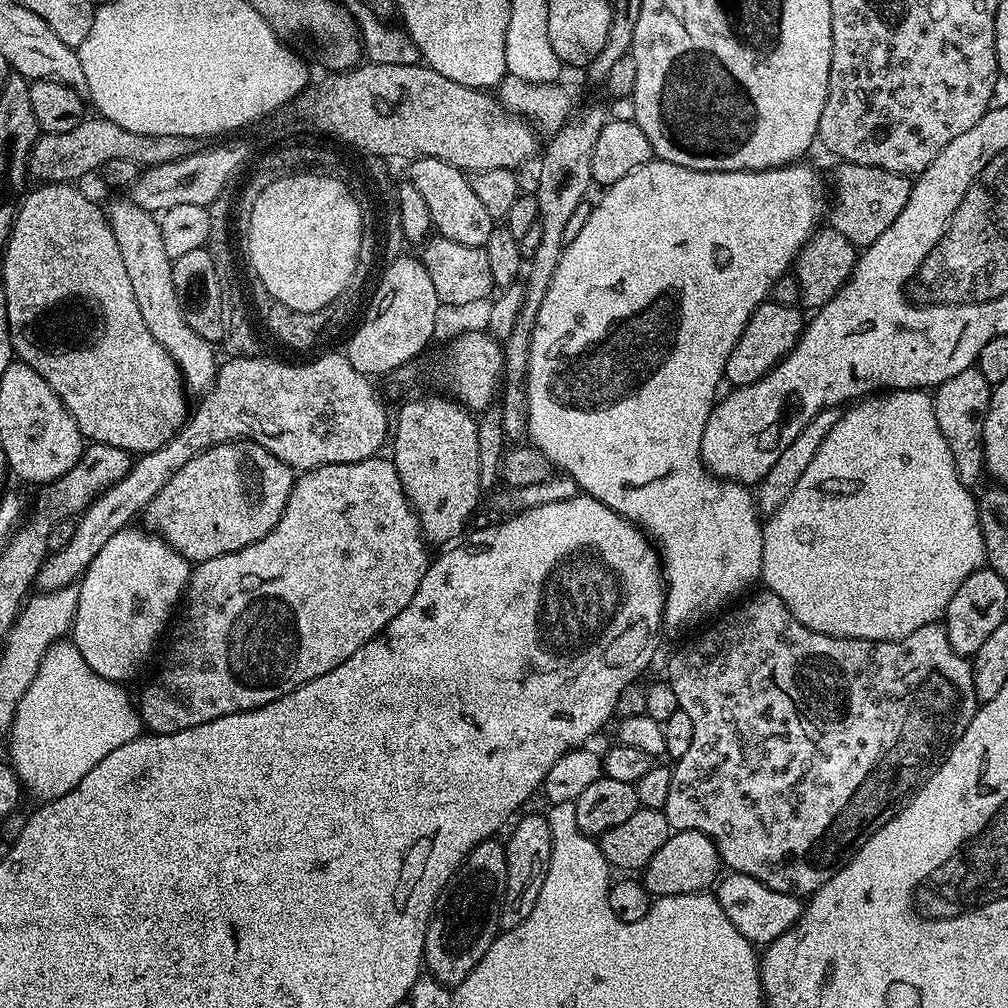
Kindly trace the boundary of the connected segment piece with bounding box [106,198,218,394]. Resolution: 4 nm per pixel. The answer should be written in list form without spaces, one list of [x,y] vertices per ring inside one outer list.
[[[127,198],[112,200],[106,204],[106,215],[114,238],[118,242],[118,250],[122,250],[122,262],[126,262],[126,274],[130,274],[130,286],[134,286],[134,298],[138,298],[138,310],[142,310],[142,322],[146,322],[146,330],[150,330],[150,334],[158,338],[158,342],[170,354],[170,358],[174,358],[174,362],[180,367],[185,385],[191,391],[193,388],[197,394],[207,392],[216,381],[217,349],[209,340],[190,330],[190,322],[186,322],[186,314],[182,314],[182,306],[178,306],[178,294],[174,294],[172,277],[173,260],[166,254],[166,246],[162,243],[159,219],[153,213],[142,210],[142,206],[134,206],[134,202]]]

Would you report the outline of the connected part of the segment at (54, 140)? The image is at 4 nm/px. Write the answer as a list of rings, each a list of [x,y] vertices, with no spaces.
[[[85,118],[81,120],[78,126],[74,126],[74,130],[66,130],[65,132],[45,132],[36,137],[36,144],[32,147],[32,153],[28,159],[28,170],[29,173],[34,177],[37,176],[37,181],[46,184],[66,184],[69,182],[80,182],[83,176],[88,176],[92,171],[103,169],[105,162],[110,158],[123,158],[126,162],[134,162],[138,166],[143,166],[144,168],[152,168],[156,164],[161,164],[162,162],[174,162],[178,158],[186,158],[189,154],[197,151],[198,144],[193,137],[190,136],[175,136],[174,134],[162,134],[161,136],[151,136],[150,134],[133,134],[131,130],[122,130],[122,126],[118,126],[115,122],[110,122],[109,120],[103,118],[95,118],[96,120],[91,120],[91,118]]]

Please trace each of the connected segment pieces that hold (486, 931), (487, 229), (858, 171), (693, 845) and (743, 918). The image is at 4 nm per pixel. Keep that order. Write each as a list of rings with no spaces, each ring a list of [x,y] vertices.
[[[489,838],[478,842],[474,850],[460,863],[460,868],[455,872],[448,884],[436,897],[436,906],[432,910],[432,918],[428,921],[426,930],[426,942],[424,943],[424,968],[427,975],[432,976],[440,984],[455,986],[478,966],[478,958],[490,950],[490,946],[496,941],[500,928],[500,903],[504,897],[506,882],[506,850],[504,844],[496,838]]]
[[[422,158],[411,161],[407,179],[422,194],[426,206],[430,209],[432,227],[439,235],[450,238],[450,242],[462,242],[462,246],[484,247],[494,227],[494,218],[486,214],[486,206],[474,194],[471,179],[460,169],[442,162],[438,158]]]
[[[847,162],[839,165],[836,172],[836,189],[830,192],[831,227],[837,228],[854,245],[866,246],[880,237],[910,198],[912,180],[907,176],[882,170],[878,166],[858,166]]]
[[[698,830],[673,831],[661,848],[642,869],[642,883],[653,898],[677,896],[711,889],[722,872],[722,861],[716,843]]]
[[[741,872],[727,873],[717,883],[714,895],[722,906],[726,918],[733,922],[738,932],[755,945],[767,946],[800,920],[803,901],[791,892],[774,891],[756,878]]]

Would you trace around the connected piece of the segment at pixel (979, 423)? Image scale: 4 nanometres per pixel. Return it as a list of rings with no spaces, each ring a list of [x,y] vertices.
[[[973,366],[962,370],[962,374],[954,374],[954,378],[946,378],[946,382],[936,385],[932,396],[934,418],[938,418],[938,430],[942,430],[942,438],[946,438],[946,446],[950,446],[950,454],[954,458],[954,466],[958,470],[958,478],[967,488],[975,489],[980,475],[985,475],[984,467],[984,423],[990,410],[993,385],[982,378],[980,369]]]

